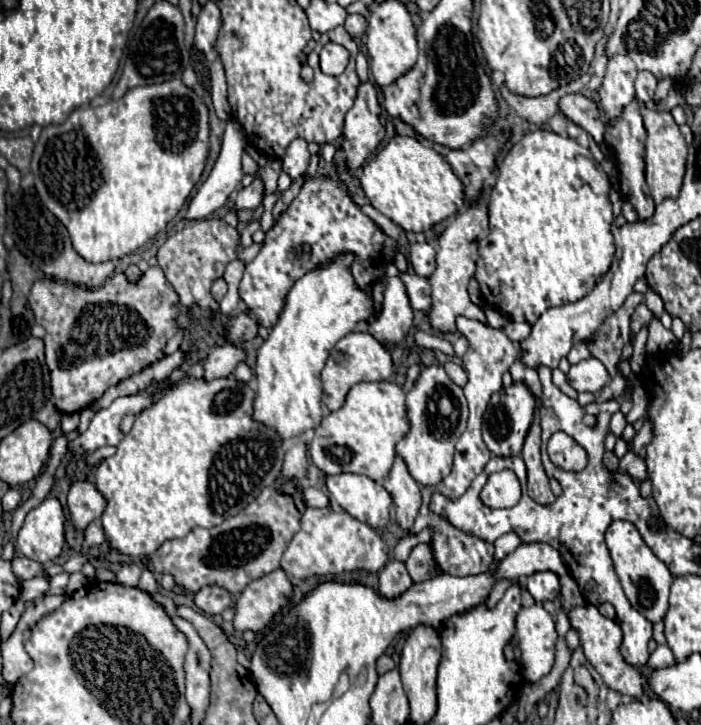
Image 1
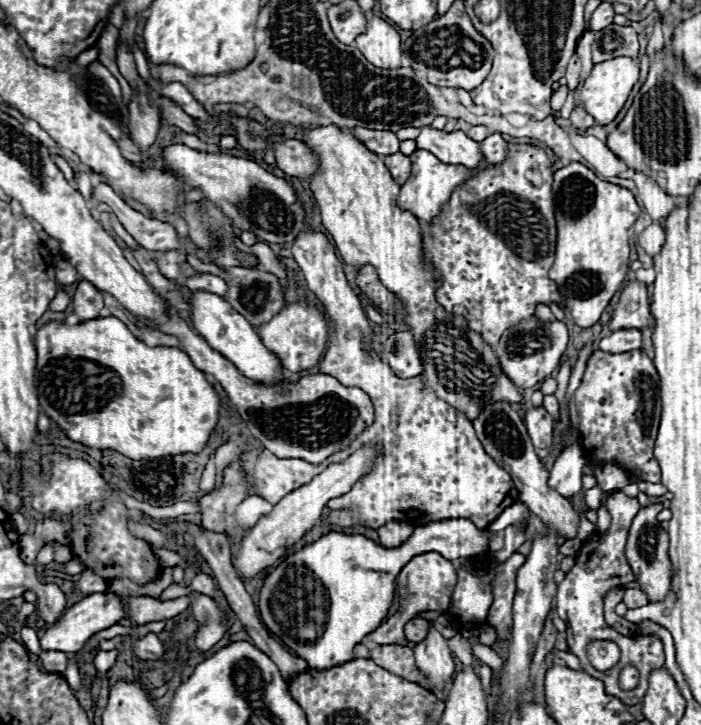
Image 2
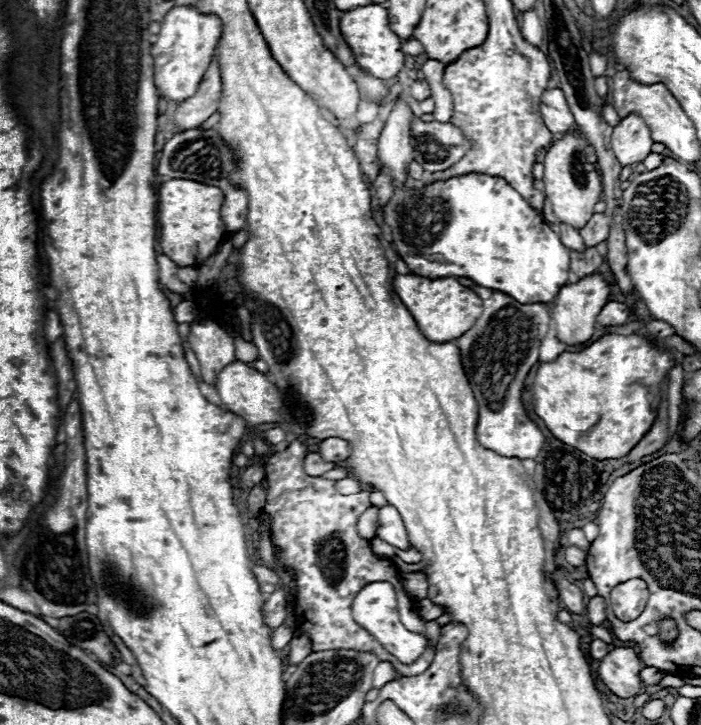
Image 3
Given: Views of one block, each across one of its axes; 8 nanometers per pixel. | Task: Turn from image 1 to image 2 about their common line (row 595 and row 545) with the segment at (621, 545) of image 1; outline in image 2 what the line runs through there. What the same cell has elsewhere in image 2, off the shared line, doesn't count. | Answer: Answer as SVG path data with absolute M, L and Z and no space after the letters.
M650 504L640 508L636 518L632 520L630 532L628 532L628 542L624 548L626 560L632 566L632 572L640 584L640 588L648 594L650 602L662 602L670 590L670 580L672 580L672 566L668 558L668 532L660 526L656 516L664 510L662 504Z

